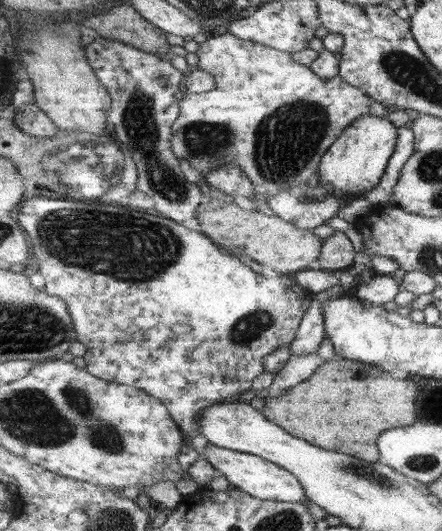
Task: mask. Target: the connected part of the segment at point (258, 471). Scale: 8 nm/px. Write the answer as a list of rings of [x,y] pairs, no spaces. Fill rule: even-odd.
[[[222,447],[201,448],[199,451],[203,457],[207,457],[207,461],[211,462],[212,466],[218,469],[219,474],[223,474],[231,482],[231,486],[235,489],[241,489],[264,501],[304,504],[308,501],[307,493],[305,493],[305,488],[299,478],[278,464],[269,462],[266,458]]]

